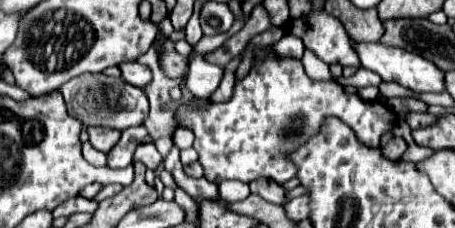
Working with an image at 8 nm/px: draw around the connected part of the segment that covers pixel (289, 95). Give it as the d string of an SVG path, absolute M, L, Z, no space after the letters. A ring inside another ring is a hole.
M270 57L268 61L254 65L246 75L246 79L236 83L234 97L228 103L208 103L204 111L182 105L176 109L176 113L178 113L178 123L194 131L196 135L194 149L198 151L198 161L204 167L204 177L212 183L220 183L226 179L250 183L258 177L272 179L280 185L290 181L292 177L296 177L298 167L294 165L294 161L288 159L288 155L294 153L294 149L306 145L304 141L308 141L308 137L318 135L322 121L326 117L338 117L340 121L344 121L356 133L358 141L362 141L362 145L366 147L380 147L382 135L392 131L396 123L396 113L386 103L364 101L358 93L348 93L336 81L314 81L304 73L300 61L276 59L276 57Z

